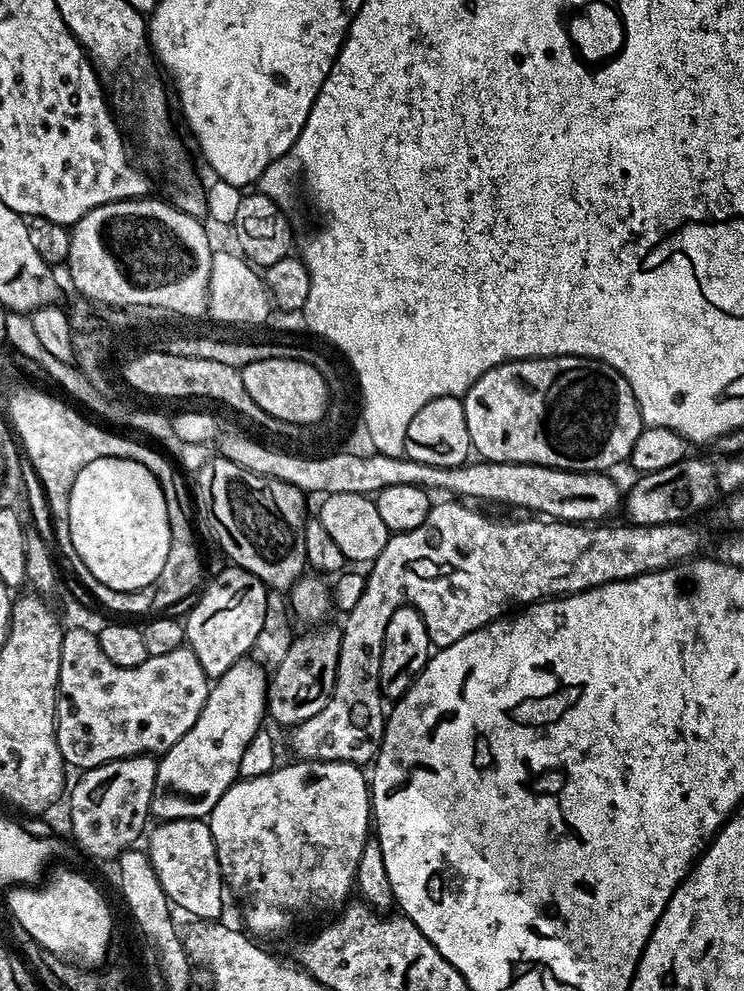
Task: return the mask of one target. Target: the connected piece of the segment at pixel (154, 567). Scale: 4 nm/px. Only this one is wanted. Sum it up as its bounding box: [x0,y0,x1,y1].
[69,456,170,591]

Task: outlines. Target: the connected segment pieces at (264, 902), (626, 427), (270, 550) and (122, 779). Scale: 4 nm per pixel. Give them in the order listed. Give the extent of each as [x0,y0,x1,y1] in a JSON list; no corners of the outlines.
[[207,759,372,938],[462,356,645,472],[198,455,305,589],[66,755,157,861]]

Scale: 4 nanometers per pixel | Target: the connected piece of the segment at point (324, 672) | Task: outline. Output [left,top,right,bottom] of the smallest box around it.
[268,628,341,726]

